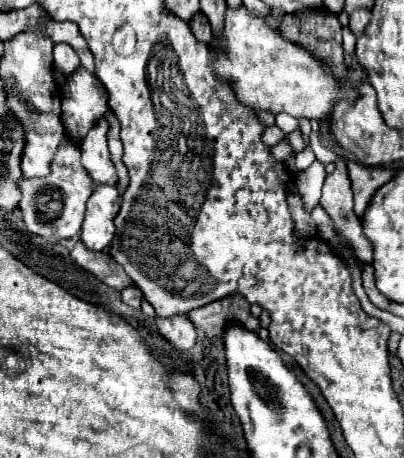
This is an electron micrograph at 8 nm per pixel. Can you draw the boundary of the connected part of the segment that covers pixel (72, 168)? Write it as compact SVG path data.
M68 137L56 149L56 155L50 165L50 173L46 177L20 179L20 209L24 215L26 229L34 235L40 235L52 243L62 239L72 239L80 235L80 227L86 213L86 201L94 191L94 183L90 173L80 163L80 147Z

